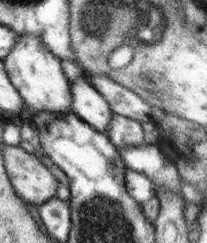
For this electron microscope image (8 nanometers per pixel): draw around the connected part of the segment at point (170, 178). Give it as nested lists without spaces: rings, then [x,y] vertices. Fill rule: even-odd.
[[[156,144],[124,147],[119,153],[126,170],[145,174],[155,184],[155,189],[163,188],[182,195],[177,166]]]

